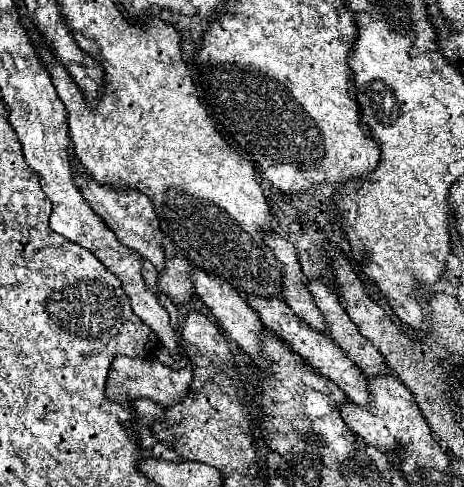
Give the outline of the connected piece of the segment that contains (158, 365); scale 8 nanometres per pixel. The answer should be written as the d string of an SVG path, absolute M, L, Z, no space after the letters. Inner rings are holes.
M116 356L106 378L106 398L112 402L132 402L148 398L162 406L170 406L172 402L178 402L186 394L190 380L192 380L192 370L188 366L182 370L172 370L170 366L164 366L158 358L142 360L142 358Z

